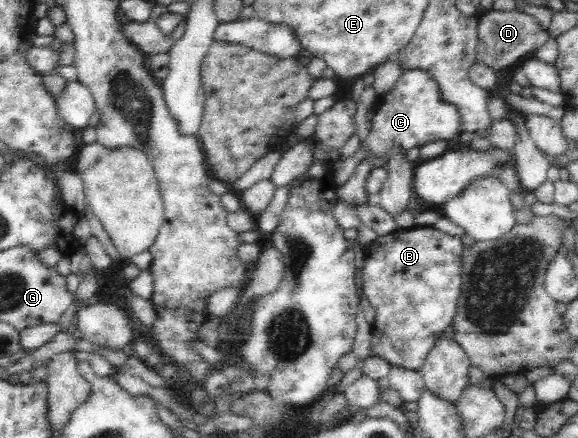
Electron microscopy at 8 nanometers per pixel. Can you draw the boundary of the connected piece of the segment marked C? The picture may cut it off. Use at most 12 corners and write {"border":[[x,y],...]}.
{"border":[[424,69],[373,103],[363,161],[337,188],[369,203],[376,157],[461,134],[456,105]]}

